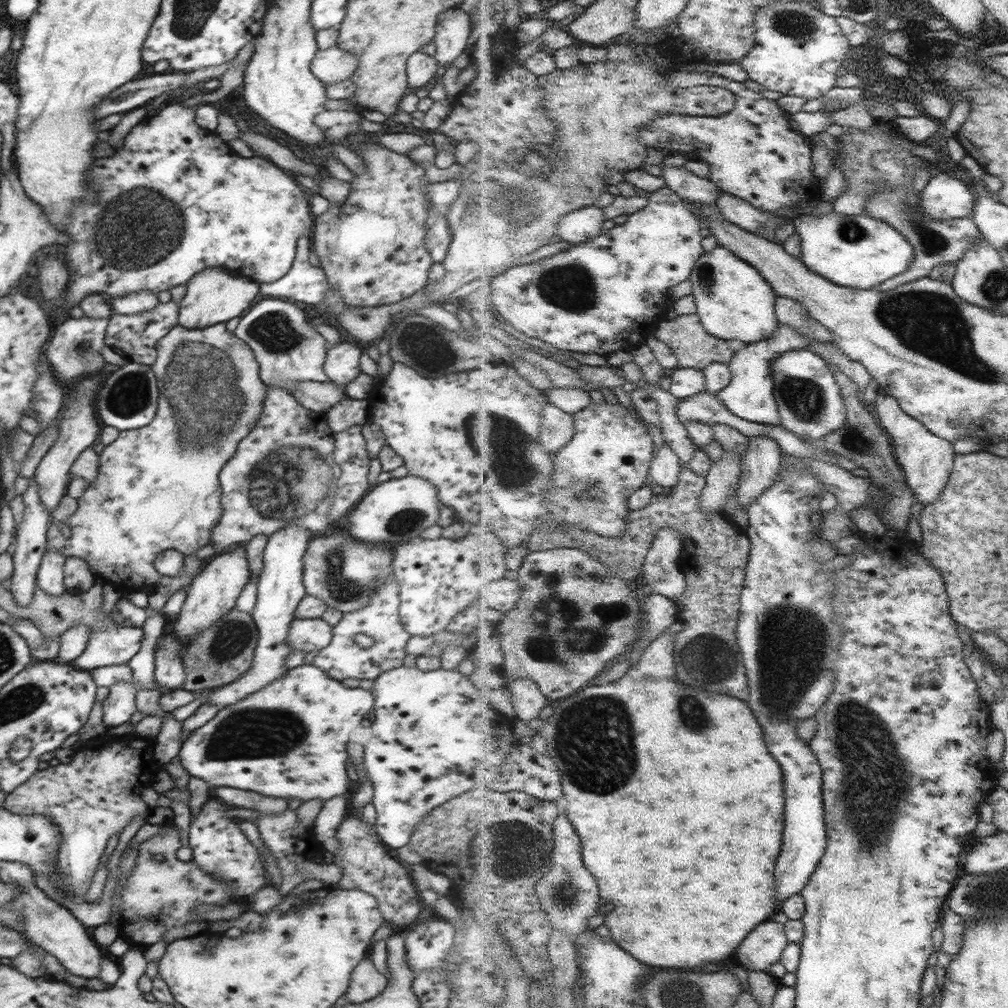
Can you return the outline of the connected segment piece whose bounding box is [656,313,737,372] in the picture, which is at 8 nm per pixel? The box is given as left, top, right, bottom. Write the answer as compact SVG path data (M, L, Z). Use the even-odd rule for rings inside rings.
M699 313L680 315L671 321L664 319L661 321L656 334L664 342L670 344L679 356L681 367L685 368L701 369L705 372L706 368L709 368L713 363L731 364L737 354L730 348L728 339L714 336L705 327Z

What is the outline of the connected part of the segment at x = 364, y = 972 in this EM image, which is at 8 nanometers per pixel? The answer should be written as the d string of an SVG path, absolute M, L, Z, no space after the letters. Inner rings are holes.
M364 958L352 971L346 1002L348 1004L362 1004L384 993L387 979L374 966L372 958Z

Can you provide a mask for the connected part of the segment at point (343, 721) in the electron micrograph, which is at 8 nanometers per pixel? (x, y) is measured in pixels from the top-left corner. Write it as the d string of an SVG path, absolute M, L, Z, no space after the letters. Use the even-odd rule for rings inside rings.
M316 665L298 666L240 703L219 709L210 722L200 722L183 743L180 764L188 777L207 782L210 790L214 787L240 788L276 798L294 798L292 804L312 799L325 801L347 792L350 778L346 770L346 759L349 758L346 745L352 731L371 715L374 704L370 689L346 687Z

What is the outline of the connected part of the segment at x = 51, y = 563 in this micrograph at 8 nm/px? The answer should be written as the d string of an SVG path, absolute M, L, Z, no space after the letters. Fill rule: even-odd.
M45 549L42 562L38 566L36 584L50 596L64 596L67 594L63 581L63 566L66 560L64 554L54 550Z

